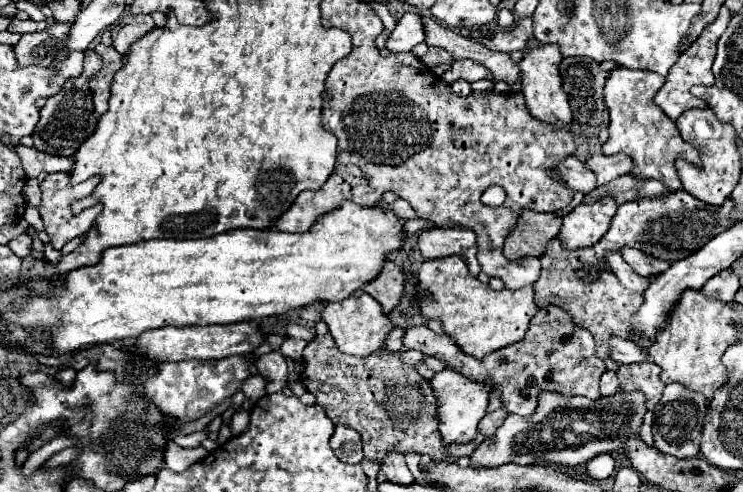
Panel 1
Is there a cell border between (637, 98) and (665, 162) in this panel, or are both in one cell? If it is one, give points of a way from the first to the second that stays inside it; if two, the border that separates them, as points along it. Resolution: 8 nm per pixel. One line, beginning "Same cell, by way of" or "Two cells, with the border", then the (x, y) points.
Same cell, by way of (651, 132)

